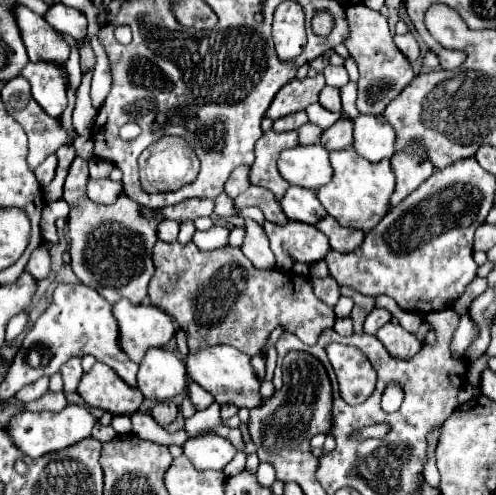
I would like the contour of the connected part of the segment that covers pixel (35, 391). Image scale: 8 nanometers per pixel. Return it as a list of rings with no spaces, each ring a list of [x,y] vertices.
[[[41,377],[39,381],[31,383],[31,385],[25,385],[21,391],[15,393],[15,399],[27,403],[27,401],[35,401],[39,399],[45,391],[47,391],[47,383],[49,383],[49,377]]]

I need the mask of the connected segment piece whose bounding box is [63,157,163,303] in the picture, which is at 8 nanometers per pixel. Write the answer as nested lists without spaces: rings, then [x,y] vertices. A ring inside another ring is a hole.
[[[81,157],[69,167],[65,181],[65,201],[69,203],[69,231],[71,239],[71,267],[77,279],[105,297],[109,303],[115,303],[127,297],[131,303],[141,303],[147,297],[149,281],[155,273],[153,267],[153,245],[157,241],[157,225],[163,221],[163,215],[155,209],[151,217],[145,217],[139,203],[129,197],[119,197],[119,203],[99,205],[89,201],[86,185],[89,177],[88,162]]]

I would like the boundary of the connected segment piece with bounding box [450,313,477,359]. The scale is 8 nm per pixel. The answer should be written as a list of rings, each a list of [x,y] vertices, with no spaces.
[[[469,314],[460,318],[459,325],[453,334],[450,344],[452,357],[462,358],[473,339],[477,336],[477,326],[471,321]]]

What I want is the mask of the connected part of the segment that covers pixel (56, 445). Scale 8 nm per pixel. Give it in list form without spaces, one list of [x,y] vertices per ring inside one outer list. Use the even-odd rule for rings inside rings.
[[[69,403],[63,411],[43,411],[43,413],[21,413],[15,415],[7,427],[7,431],[11,433],[11,439],[15,441],[15,445],[19,445],[19,449],[29,455],[29,457],[41,457],[41,453],[49,453],[49,451],[59,451],[65,449],[67,445],[73,445],[85,437],[91,435],[91,429],[95,427],[97,419],[91,414],[85,406]]]

